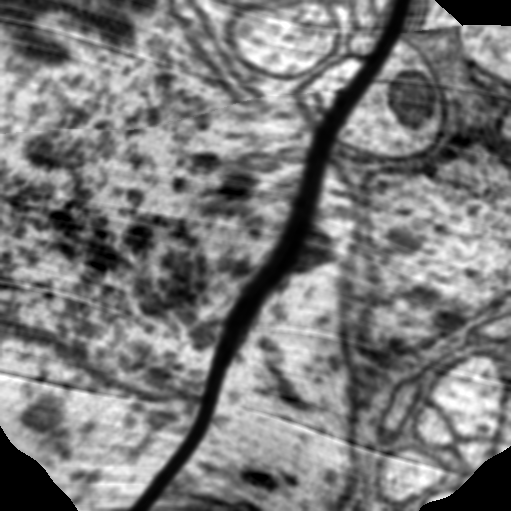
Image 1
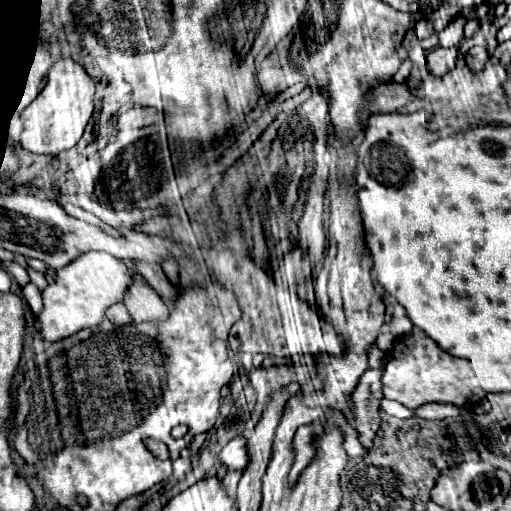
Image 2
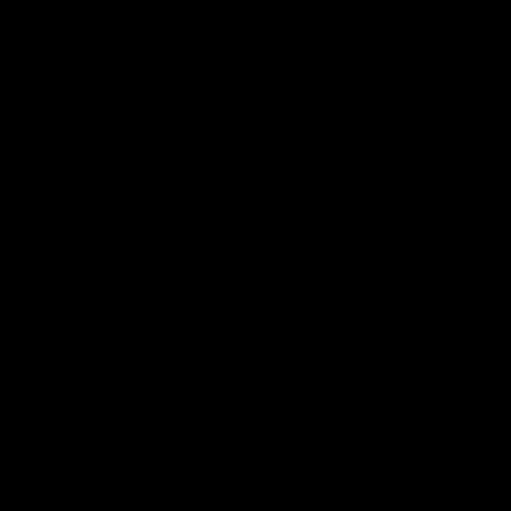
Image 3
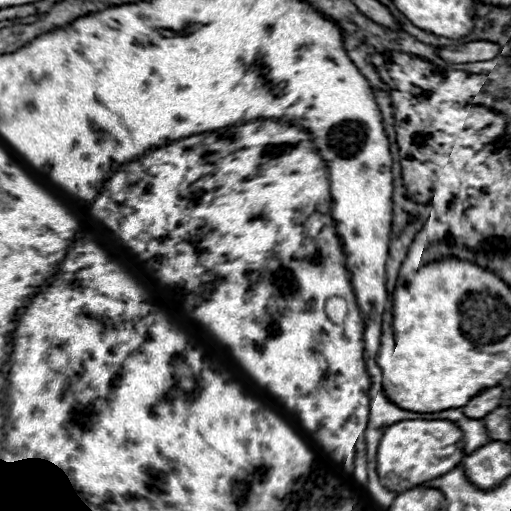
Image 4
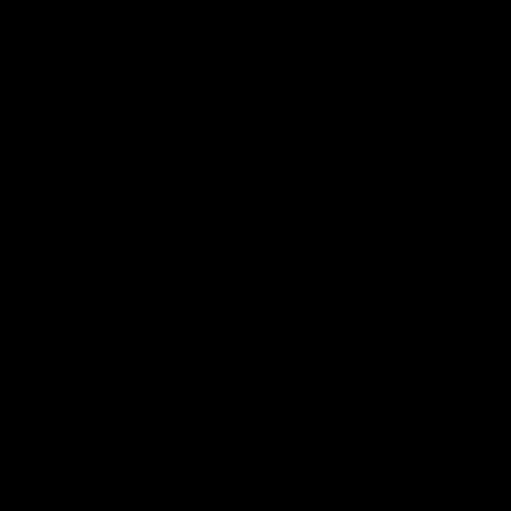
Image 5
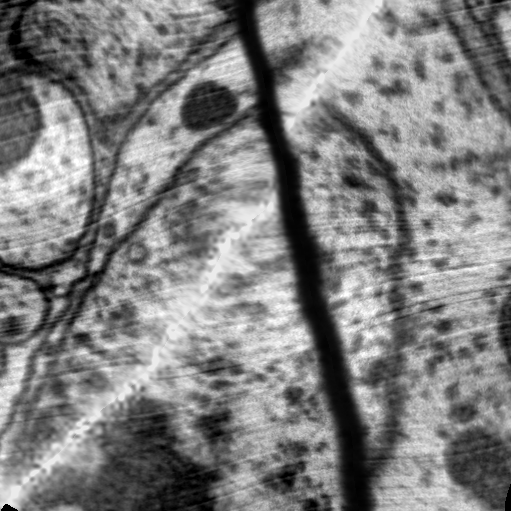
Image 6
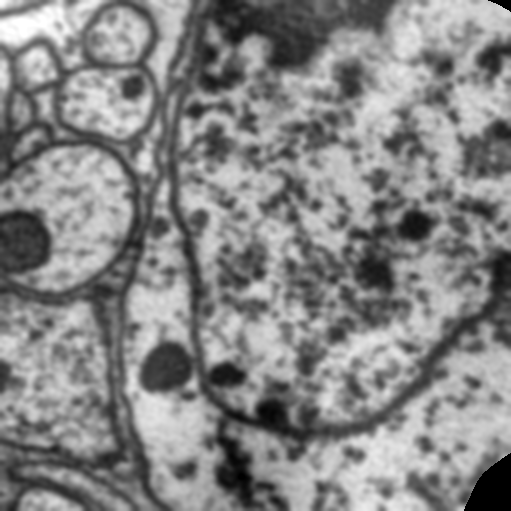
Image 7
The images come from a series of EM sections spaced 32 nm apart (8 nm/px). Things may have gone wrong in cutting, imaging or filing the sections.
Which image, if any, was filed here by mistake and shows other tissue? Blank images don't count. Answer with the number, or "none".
2

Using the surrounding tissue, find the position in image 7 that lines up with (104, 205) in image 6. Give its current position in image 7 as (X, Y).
(143, 243)

